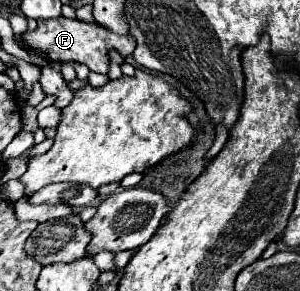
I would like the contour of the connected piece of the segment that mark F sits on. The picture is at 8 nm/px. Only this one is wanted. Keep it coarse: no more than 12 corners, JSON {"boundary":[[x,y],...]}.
{"boundary":[[67,17],[37,21],[27,49],[51,61],[109,71],[109,51],[133,37]]}

